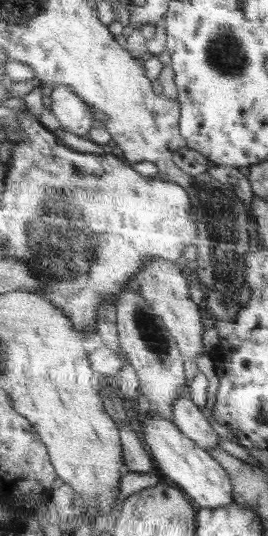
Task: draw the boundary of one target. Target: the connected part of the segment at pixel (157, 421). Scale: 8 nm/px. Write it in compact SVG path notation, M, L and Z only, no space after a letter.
M154 413L146 415L141 425L144 438L158 461L157 471L163 472L171 482L177 483L194 503L198 503L201 508L215 508L233 501L232 482L224 468L204 448L198 447L181 433L173 421Z

